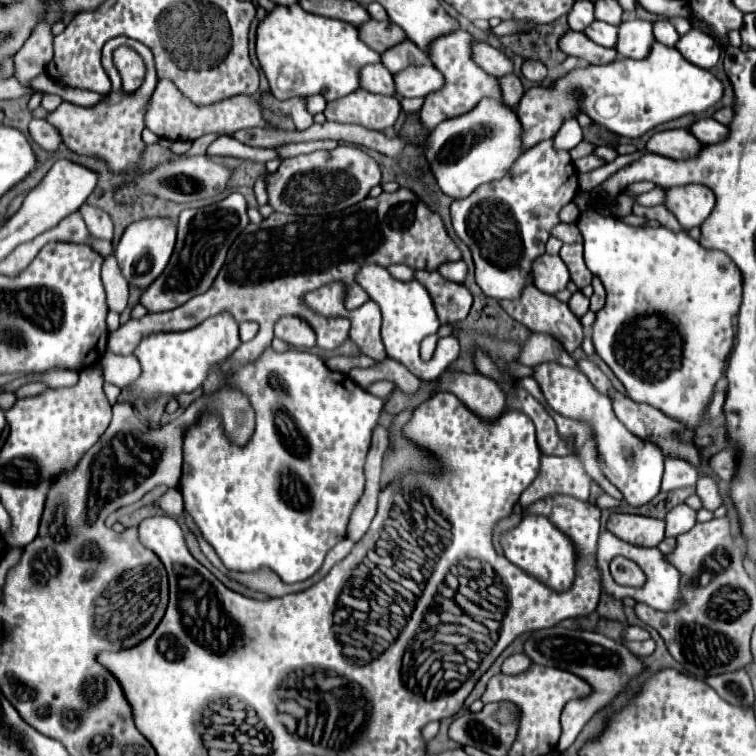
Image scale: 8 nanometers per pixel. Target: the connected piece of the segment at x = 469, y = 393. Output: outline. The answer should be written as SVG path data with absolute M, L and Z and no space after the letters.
M442 374L439 389L453 392L483 422L495 422L503 414L505 396L495 380L481 374Z

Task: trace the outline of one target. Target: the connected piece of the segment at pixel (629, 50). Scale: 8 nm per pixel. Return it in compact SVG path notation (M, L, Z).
M625 20L619 26L619 40L615 50L623 58L647 58L655 42L653 24L647 20Z

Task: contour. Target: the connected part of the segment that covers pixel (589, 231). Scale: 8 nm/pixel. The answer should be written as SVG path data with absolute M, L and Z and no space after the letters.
M587 210L579 216L577 220L577 228L583 234L583 244L585 244L585 264L587 268L601 278L605 290L607 290L607 302L605 308L597 312L597 320L593 324L593 344L597 354L603 358L603 362L613 370L613 374L621 380L621 384L627 390L627 396L635 402L647 402L653 408L659 408L661 412L667 412L667 416L675 416L675 420L683 420L683 424L691 424L691 428L701 426L703 422L703 414L709 406L713 388L717 384L717 380L723 376L723 366L725 360L729 356L729 350L733 346L733 316L739 310L741 304L741 272L735 266L735 262L719 252L719 250L707 250L703 248L697 240L693 240L685 230L669 230L665 226L629 226L623 220L615 218L615 216L601 216L599 212Z

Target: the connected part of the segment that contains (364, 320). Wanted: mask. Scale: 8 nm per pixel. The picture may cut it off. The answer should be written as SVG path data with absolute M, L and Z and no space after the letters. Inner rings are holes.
M367 300L361 308L355 312L349 312L351 316L351 328L349 338L366 356L376 361L384 360L387 355L381 340L381 310L373 300Z

